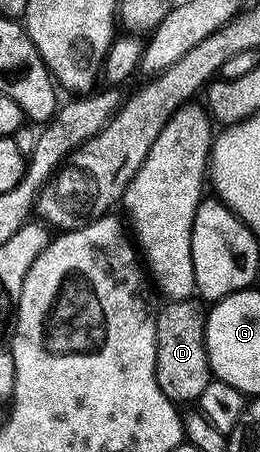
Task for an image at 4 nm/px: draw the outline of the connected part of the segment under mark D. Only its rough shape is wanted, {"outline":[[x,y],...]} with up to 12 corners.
{"outline":[[192,300],[156,317],[158,386],[195,405],[213,382],[206,312]]}

